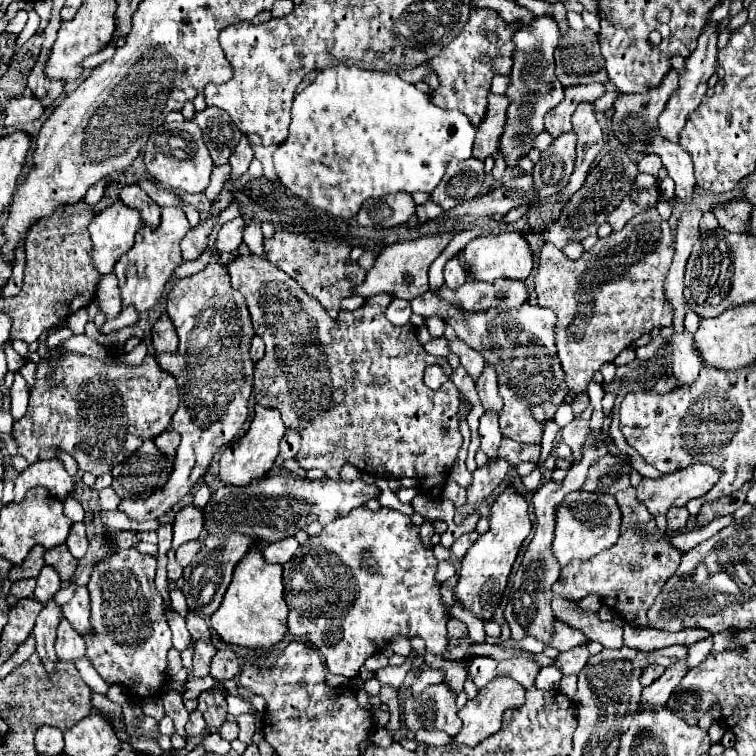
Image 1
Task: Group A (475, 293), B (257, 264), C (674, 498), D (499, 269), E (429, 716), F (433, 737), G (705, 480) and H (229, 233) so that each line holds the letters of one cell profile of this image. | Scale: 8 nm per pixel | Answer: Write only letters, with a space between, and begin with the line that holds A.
A
B
C G
D
E
F
H

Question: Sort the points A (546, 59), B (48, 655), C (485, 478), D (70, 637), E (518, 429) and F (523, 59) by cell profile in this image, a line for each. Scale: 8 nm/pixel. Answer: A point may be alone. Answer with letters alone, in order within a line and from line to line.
A F
B
C
D
E

